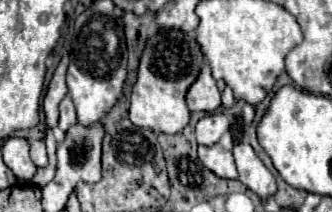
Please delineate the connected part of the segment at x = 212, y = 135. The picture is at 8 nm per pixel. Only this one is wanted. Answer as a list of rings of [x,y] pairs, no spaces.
[[[216,111],[216,113],[210,113],[206,117],[202,117],[196,125],[196,139],[200,145],[216,145],[220,141],[220,137],[230,129],[230,119]]]

